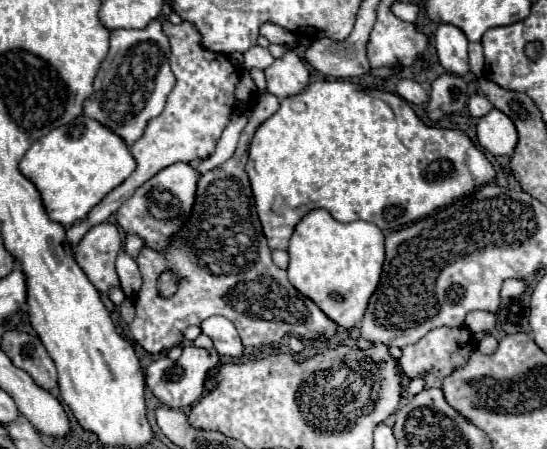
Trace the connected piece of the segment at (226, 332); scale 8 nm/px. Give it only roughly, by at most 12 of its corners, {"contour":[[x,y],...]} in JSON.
{"contour":[[210,316],[200,324],[220,354],[242,354],[244,344],[228,318]]}

